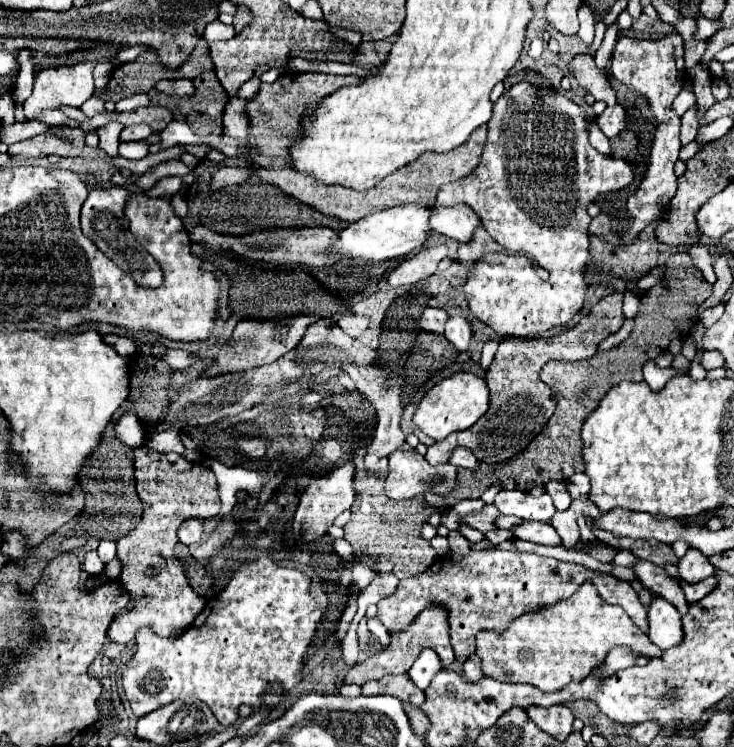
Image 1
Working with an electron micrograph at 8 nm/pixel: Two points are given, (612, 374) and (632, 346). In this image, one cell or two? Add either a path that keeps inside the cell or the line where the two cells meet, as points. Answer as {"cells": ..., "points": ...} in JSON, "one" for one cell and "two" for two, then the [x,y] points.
{"cells":"one","points":[[621,359]]}

